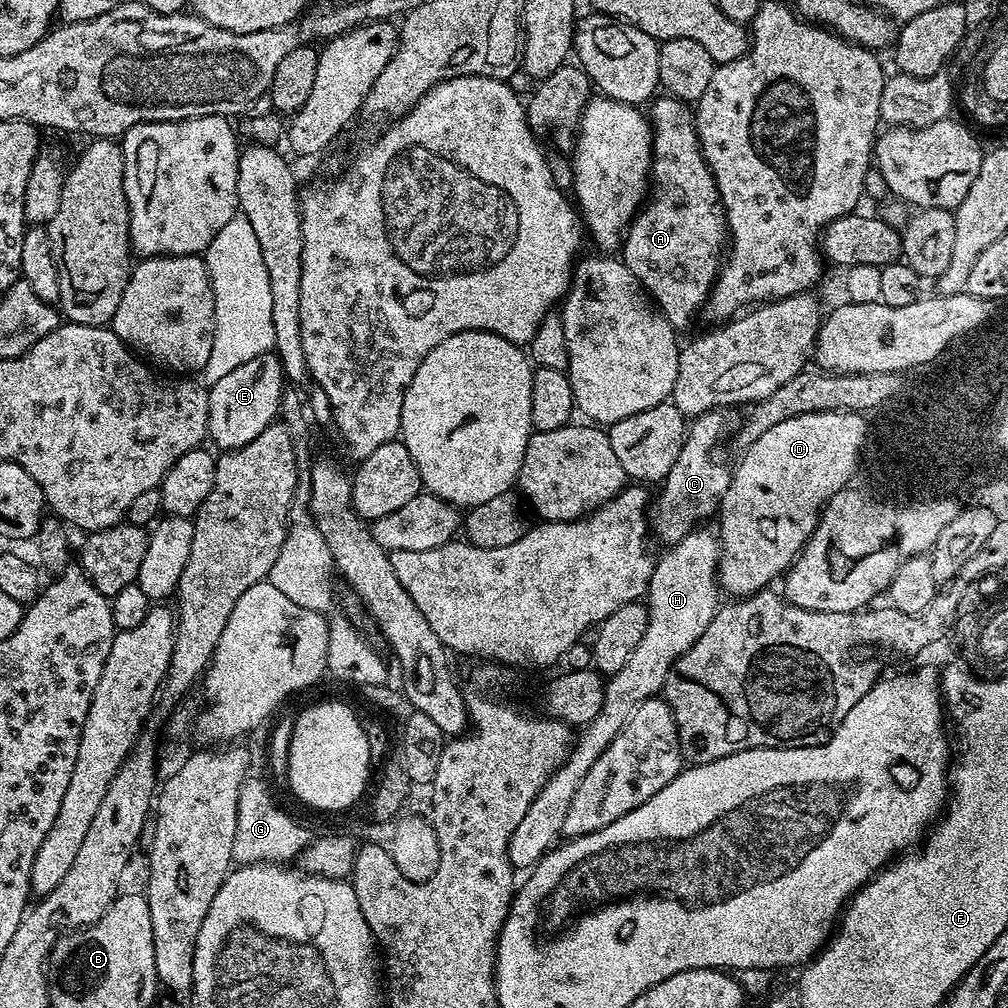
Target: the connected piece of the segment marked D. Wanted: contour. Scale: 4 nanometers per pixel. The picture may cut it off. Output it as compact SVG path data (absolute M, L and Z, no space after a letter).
M811 412L778 426L770 426L766 434L747 445L740 465L732 468L732 481L720 503L718 521L718 547L720 558L716 562L716 575L721 589L729 592L729 597L743 598L765 591L772 579L783 577L799 556L804 543L812 537L812 531L820 521L824 505L834 494L853 483L852 475L860 464L860 451L868 440L865 417L858 412Z

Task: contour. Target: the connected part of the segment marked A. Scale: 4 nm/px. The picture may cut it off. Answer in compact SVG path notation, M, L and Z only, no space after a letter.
M667 94L653 99L650 104L650 125L652 130L652 171L650 173L650 199L641 207L636 216L628 225L622 237L622 261L629 268L630 273L638 280L651 299L656 308L669 320L673 328L682 330L696 316L696 311L703 309L708 302L708 295L712 293L712 286L716 283L716 277L720 275L722 267L722 257L726 252L726 241L729 239L728 225L724 218L724 209L720 207L720 195L716 189L716 183L712 177L712 172L708 168L708 163L704 161L704 155L700 153L700 143L696 137L696 121L694 112L685 101L676 100Z

